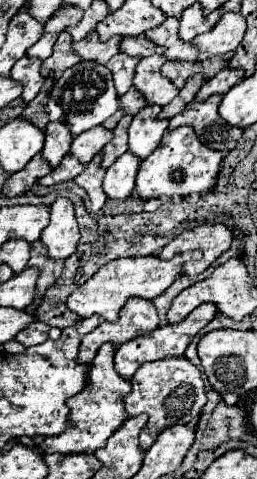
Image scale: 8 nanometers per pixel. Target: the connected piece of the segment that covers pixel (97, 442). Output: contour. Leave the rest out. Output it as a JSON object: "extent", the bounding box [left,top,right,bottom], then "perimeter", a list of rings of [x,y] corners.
{"extent":[40,344,132,454],"perimeter":[[[104,344],[92,366],[90,366],[90,376],[88,376],[88,384],[86,388],[72,396],[66,404],[70,408],[72,420],[70,426],[58,434],[58,436],[50,436],[42,442],[40,450],[44,454],[52,454],[52,452],[60,452],[60,454],[94,454],[98,448],[106,446],[106,440],[122,426],[122,422],[128,418],[126,410],[124,410],[124,402],[122,398],[132,390],[130,380],[124,380],[120,374],[116,374],[114,370],[114,344]]]}

